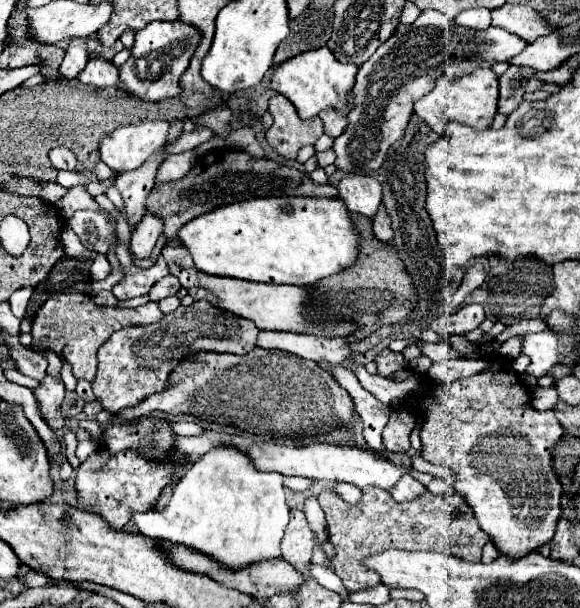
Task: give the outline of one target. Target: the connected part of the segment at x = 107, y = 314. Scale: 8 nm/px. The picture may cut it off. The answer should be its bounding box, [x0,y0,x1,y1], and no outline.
[30,286,164,382]

